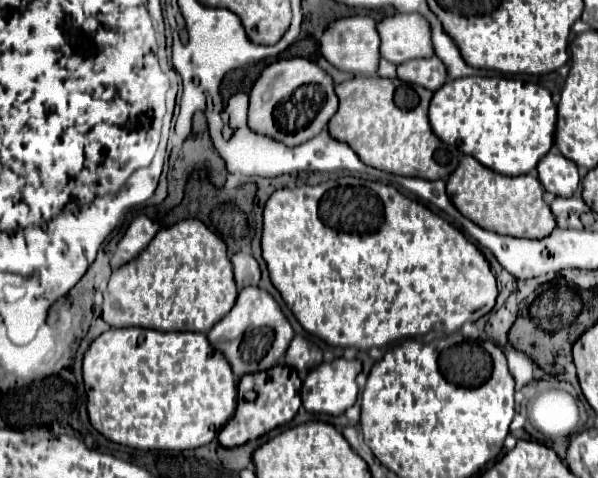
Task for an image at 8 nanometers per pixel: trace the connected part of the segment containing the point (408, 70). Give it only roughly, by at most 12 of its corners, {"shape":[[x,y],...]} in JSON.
{"shape":[[438,56],[398,66],[398,78],[436,92],[448,78]]}

